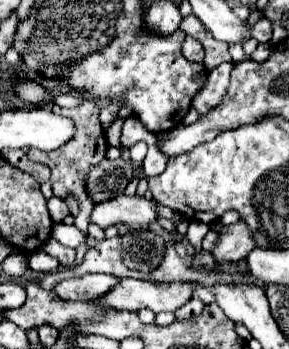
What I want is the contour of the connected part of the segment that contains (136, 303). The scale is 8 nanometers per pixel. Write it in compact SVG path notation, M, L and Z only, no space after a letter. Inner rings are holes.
M122 278L112 292L106 292L102 300L92 300L100 306L116 310L138 312L150 308L152 312L174 312L192 298L192 284L174 282L174 284L152 284L134 278Z

